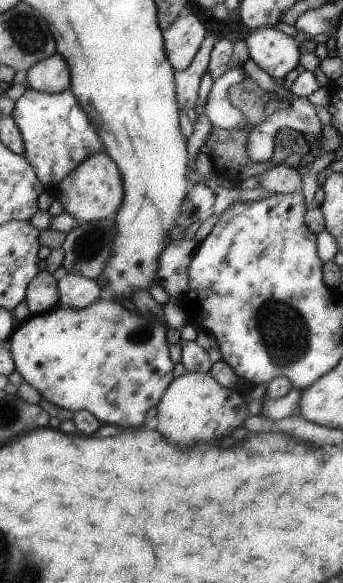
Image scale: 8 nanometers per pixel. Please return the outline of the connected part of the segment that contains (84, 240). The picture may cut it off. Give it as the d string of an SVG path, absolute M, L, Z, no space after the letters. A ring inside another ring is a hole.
M109 217L107 220L83 223L78 228L71 228L65 246L66 252L64 267L69 272L81 273L83 276L98 279L107 268L108 261L113 258L116 242L116 218Z

